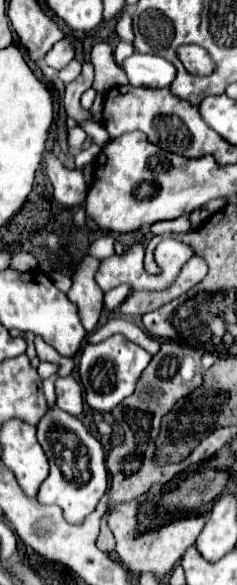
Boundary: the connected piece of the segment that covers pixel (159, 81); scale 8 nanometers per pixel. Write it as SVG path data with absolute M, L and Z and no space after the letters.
M131 54L121 66L129 78L131 86L145 88L165 88L175 80L175 66L161 56L153 54Z

